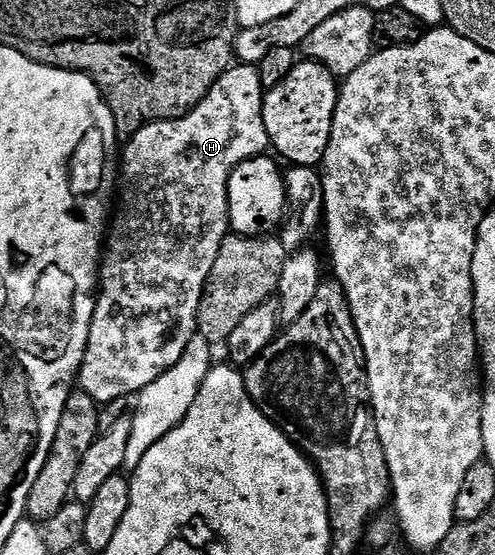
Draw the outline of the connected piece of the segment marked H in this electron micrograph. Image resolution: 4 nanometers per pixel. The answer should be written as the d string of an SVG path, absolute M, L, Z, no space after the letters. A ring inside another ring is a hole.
M232 65L219 77L216 85L212 85L212 89L206 94L204 101L200 101L200 105L196 105L196 109L192 109L179 119L165 119L159 123L144 125L144 129L129 136L121 148L120 198L117 200L116 210L113 212L112 222L109 224L108 234L104 240L104 250L100 260L100 286L96 292L88 345L77 378L81 390L88 392L99 405L105 405L124 397L137 396L139 391L152 385L152 381L156 381L156 377L160 377L168 369L172 369L172 365L176 365L176 361L180 361L184 349L188 349L188 341L192 341L192 337L198 330L198 310L202 294L208 277L212 273L212 265L216 265L216 253L220 253L220 245L226 240L227 234L231 230L228 181L241 163L256 158L270 147L270 138L264 129L264 117L262 116L264 86L262 87L262 75L258 71L261 70L254 65Z

